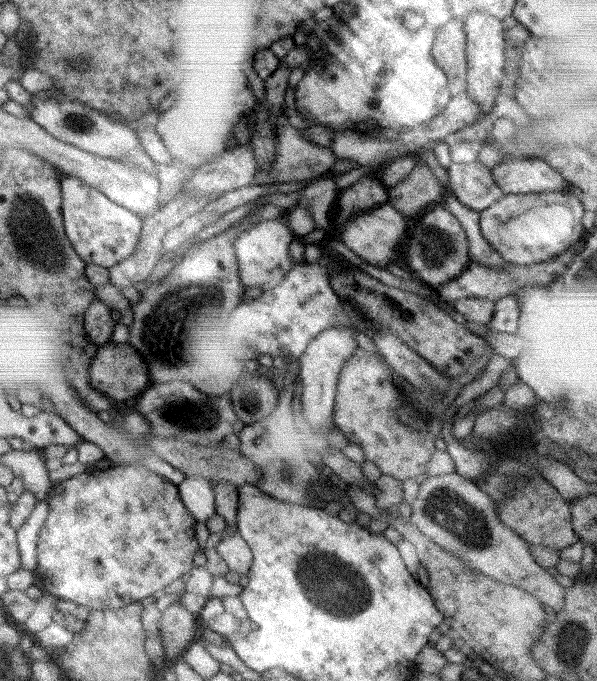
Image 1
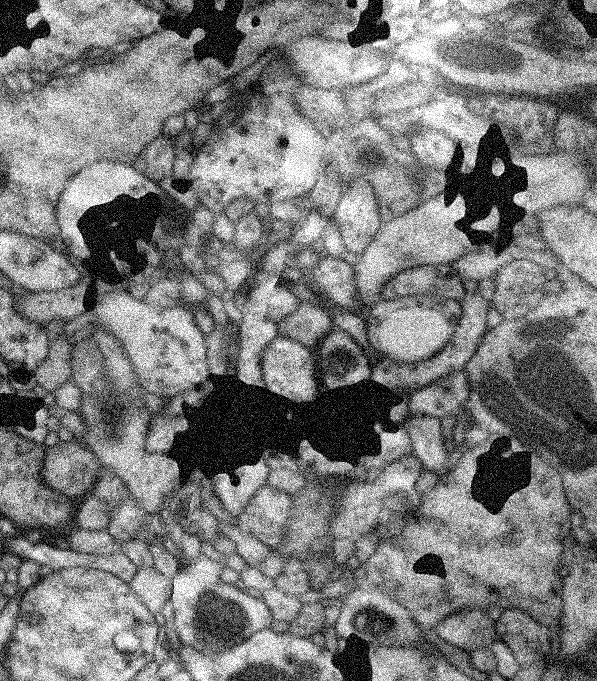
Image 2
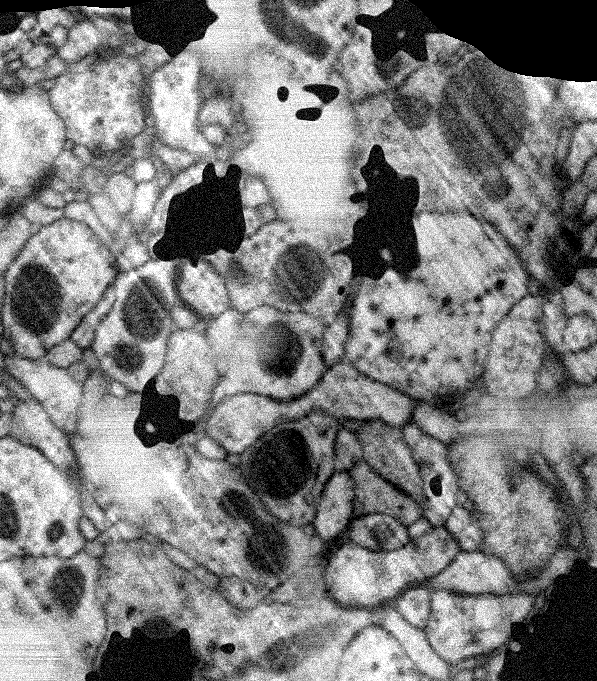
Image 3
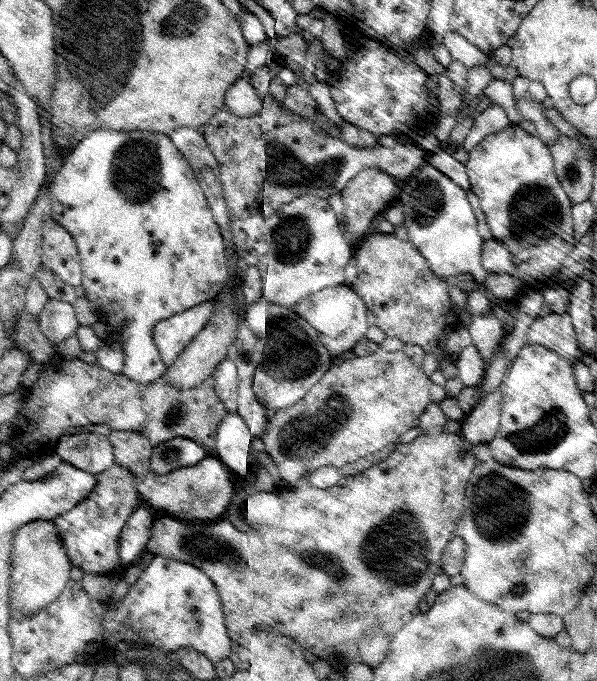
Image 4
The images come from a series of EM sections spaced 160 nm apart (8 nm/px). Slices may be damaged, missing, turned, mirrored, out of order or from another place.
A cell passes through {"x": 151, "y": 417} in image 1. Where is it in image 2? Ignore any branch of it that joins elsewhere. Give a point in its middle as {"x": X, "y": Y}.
{"x": 124, "y": 521}

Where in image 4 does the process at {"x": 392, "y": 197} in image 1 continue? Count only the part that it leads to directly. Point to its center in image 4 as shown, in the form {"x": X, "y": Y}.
{"x": 69, "y": 392}

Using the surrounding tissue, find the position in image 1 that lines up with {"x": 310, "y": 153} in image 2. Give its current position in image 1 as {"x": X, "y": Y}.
{"x": 416, "y": 78}

